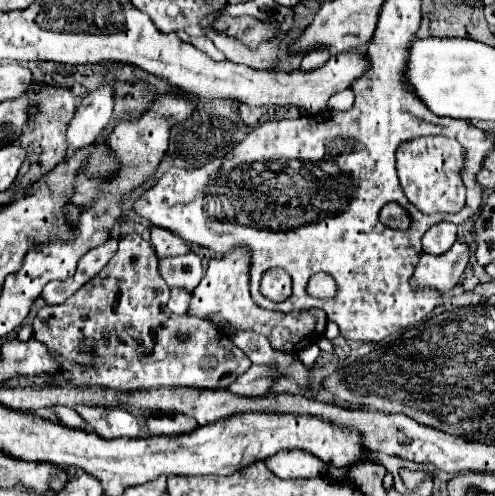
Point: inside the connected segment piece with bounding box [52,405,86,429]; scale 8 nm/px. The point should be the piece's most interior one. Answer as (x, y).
(68, 417)

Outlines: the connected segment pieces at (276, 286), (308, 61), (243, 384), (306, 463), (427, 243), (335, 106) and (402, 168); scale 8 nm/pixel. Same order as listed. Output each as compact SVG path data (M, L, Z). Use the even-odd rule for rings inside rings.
M279 268L271 270L261 280L261 292L269 300L275 300L275 302L285 300L291 294L291 278L287 276L287 272L281 272Z
M311 50L311 52L305 54L305 58L303 58L303 62L301 62L301 70L303 70L303 72L311 72L311 70L323 66L323 64L329 60L329 56L331 56L331 54L329 54L327 50Z
M253 364L243 376L227 386L227 392L235 396L263 396L271 386L269 378L271 372L267 372L267 368L259 368Z
M299 449L282 450L263 462L279 478L319 478L327 470L319 458Z
M441 222L433 228L429 228L423 236L423 252L427 254L443 254L451 248L451 244L455 242L457 236L457 228L455 224L449 222Z
M339 92L339 94L329 98L327 108L331 108L331 110L347 110L353 104L353 100L355 100L353 92Z
M419 136L413 140L407 140L397 150L397 174L401 180L401 188L407 196L407 200L421 210L423 214L449 214L459 212L465 206L465 186L463 186L463 164L465 164L467 152L463 152L463 146L453 138L443 136Z

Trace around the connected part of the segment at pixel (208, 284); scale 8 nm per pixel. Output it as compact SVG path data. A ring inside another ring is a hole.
M237 246L235 250L229 250L221 256L211 258L203 280L193 290L189 314L207 318L215 324L229 324L233 328L253 330L257 334L267 336L273 348L279 348L285 352L297 352L297 350L303 350L305 346L319 342L327 326L325 312L323 310L293 310L293 312L283 314L283 312L259 308L251 300L251 294L249 294L249 268L251 268L251 254L243 246Z

